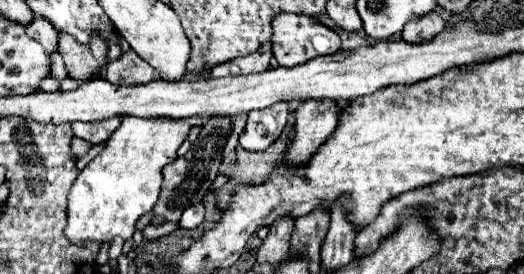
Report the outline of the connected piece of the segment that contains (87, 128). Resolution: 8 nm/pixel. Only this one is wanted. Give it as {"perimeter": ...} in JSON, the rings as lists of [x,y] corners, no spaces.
{"perimeter":[[[112,117],[108,121],[94,121],[94,123],[72,123],[74,135],[82,137],[94,145],[98,143],[106,143],[108,137],[118,129],[120,125],[120,117]]]}

